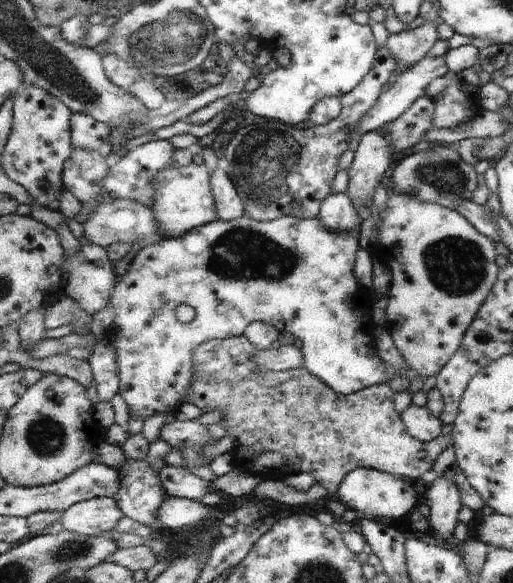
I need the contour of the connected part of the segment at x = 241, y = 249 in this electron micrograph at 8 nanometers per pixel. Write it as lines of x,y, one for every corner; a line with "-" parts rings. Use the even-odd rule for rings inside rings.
248,214
244,215
242,218
237,218
231,221
225,221
222,218
218,218
218,220
213,223
207,224
204,227
198,227
190,232
187,232
185,235
181,237
170,237
159,240
158,242
152,243
151,245
146,245
131,259
131,261
125,266
125,273
119,274
116,269
114,269
114,264
118,261
112,262
114,278
111,289
109,290
109,297
105,302
102,310
110,310
113,314
113,322
111,326
111,330
108,333
110,342
116,347
118,353
118,362
120,369
120,395
122,396
125,403
128,405
128,412
130,417
141,418
142,420
146,420
148,416
154,416
154,414
164,414
164,412
174,412
176,410
176,406
181,403
183,396
187,396
188,388
191,387
193,383
193,374
195,373
195,366
193,361
193,349
195,349
198,345
204,344
205,342
210,342
214,339
224,339
226,337
235,337
238,335
244,335
245,330
249,327
249,324
252,324
256,321
264,321
274,325
278,330
288,331
293,336
302,342
303,353
305,354
304,368
307,368
314,376
317,376
320,380
323,380
330,388
333,388
337,393
342,393
343,395
353,395
361,390
373,387
374,385
378,386
384,382
384,372
386,372
387,364
385,360
382,360
382,357
379,355
377,344
373,339
373,329
374,322
372,320
372,294
367,289
365,289
358,281
357,276
355,274
355,265
357,264
357,252
360,251
360,240
358,236
351,232
336,232
326,228
325,224
319,219
301,219
298,217
293,217
290,215
286,215
280,217
279,219
274,219
273,221
257,221
254,217
250,217
-
180,304
186,304
186,306
190,306
194,312
194,318
188,323
181,323
177,321
175,317
175,308
178,308

